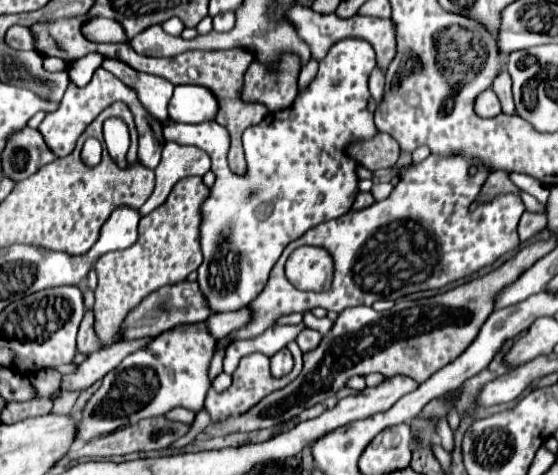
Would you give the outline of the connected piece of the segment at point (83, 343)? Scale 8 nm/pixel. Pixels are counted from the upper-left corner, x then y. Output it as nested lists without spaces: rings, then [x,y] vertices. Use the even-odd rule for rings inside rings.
[[[86,309],[80,331],[78,331],[78,353],[92,355],[98,349],[102,349],[102,343],[98,341],[96,333],[94,333],[94,313],[90,309]]]

